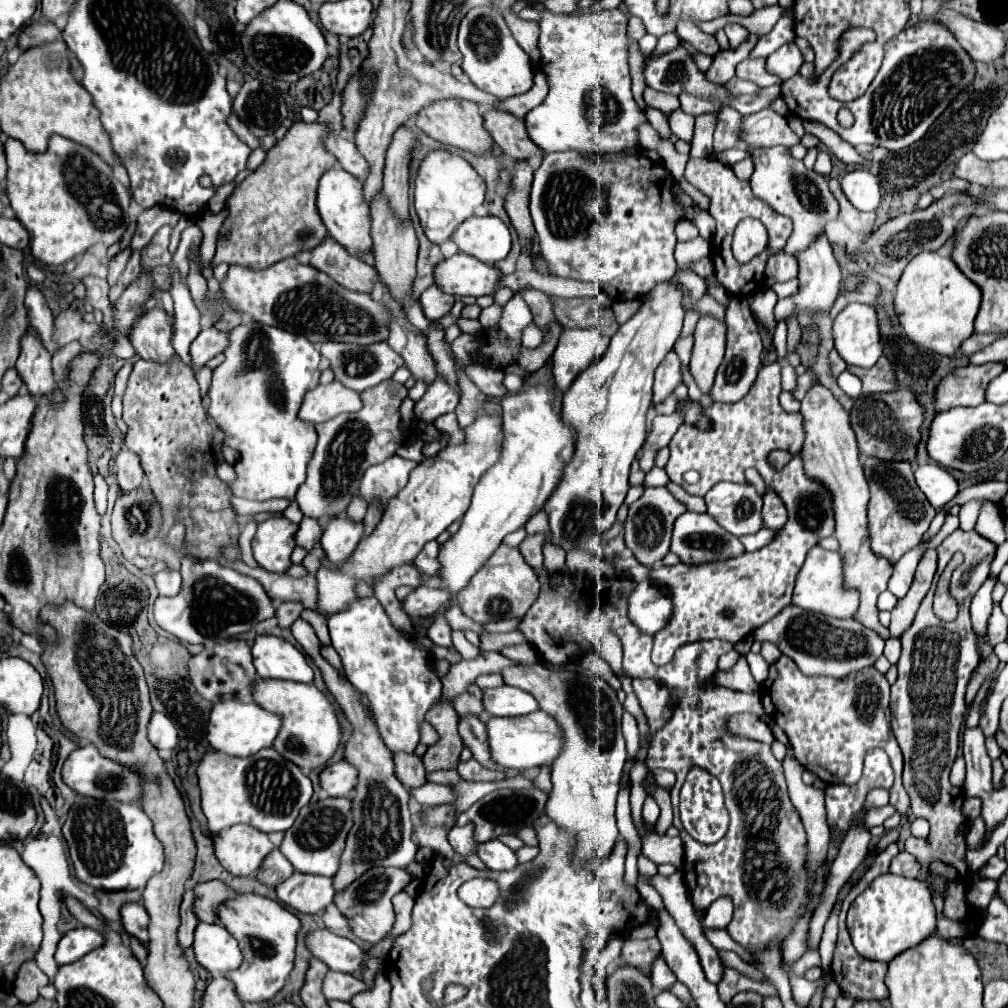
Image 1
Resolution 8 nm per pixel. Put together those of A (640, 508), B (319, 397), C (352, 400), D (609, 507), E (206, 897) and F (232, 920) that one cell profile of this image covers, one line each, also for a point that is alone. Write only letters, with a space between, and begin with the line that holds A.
A
B C
D
E
F

